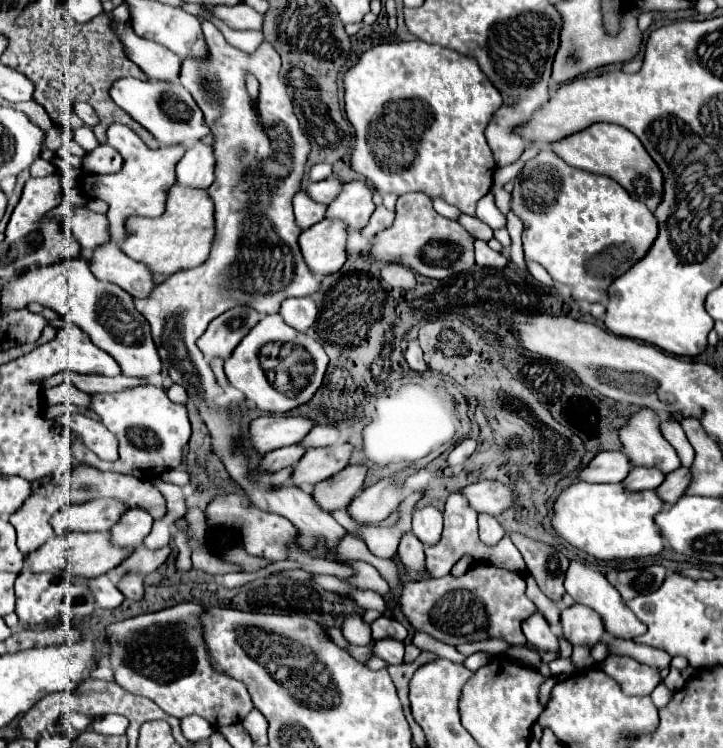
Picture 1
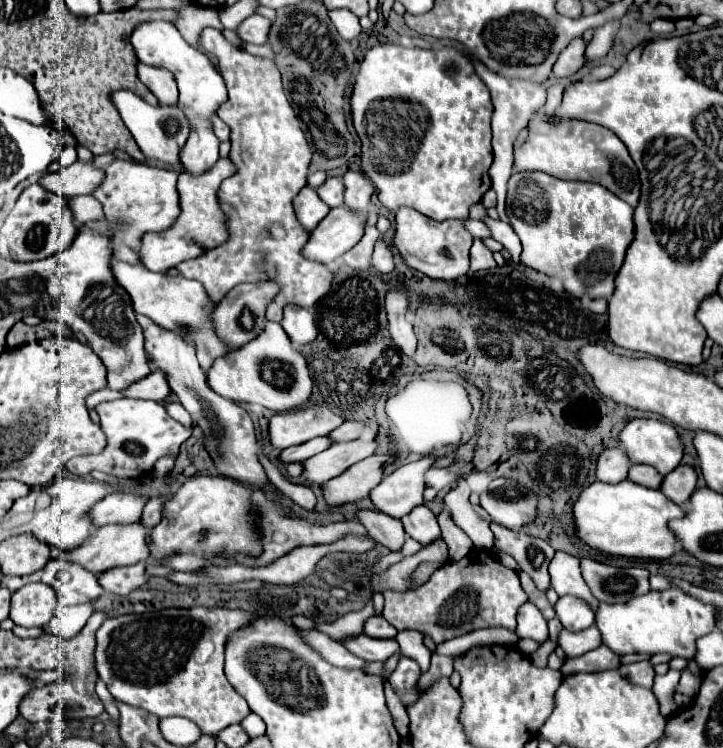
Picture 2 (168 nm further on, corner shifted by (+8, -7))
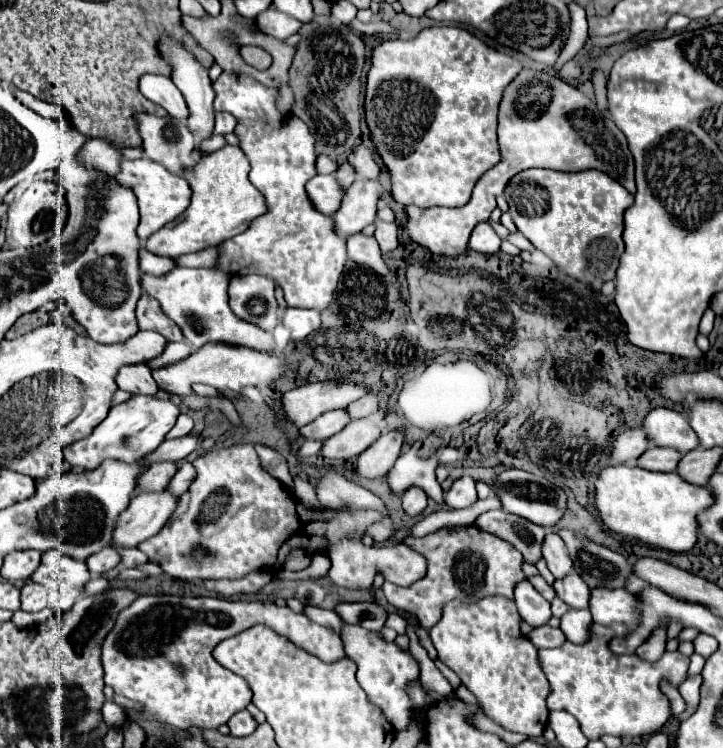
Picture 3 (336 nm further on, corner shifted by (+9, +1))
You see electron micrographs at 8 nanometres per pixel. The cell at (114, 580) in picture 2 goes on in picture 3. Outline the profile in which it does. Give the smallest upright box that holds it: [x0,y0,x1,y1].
[86,546,120,576]

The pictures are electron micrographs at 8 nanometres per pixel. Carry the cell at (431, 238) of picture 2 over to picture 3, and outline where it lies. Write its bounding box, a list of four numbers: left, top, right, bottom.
[408,68,636,256]

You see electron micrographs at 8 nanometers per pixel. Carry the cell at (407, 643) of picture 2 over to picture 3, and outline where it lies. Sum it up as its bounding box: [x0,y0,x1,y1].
[386,612,406,634]

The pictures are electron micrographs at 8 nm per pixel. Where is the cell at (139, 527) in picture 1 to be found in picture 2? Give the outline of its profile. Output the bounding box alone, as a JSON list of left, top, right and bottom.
[139,498,167,530]

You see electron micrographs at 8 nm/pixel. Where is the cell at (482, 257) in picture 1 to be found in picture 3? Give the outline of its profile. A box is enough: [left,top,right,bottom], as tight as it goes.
[470,222,500,254]

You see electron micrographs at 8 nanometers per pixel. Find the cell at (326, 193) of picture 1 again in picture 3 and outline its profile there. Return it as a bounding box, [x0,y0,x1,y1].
[336,162,356,188]

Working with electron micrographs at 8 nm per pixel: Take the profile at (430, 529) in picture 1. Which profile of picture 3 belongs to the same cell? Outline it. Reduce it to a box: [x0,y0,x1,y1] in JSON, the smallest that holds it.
[402,486,428,516]

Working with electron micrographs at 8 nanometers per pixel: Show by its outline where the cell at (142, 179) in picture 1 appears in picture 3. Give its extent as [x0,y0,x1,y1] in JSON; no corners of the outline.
[116,158,190,240]

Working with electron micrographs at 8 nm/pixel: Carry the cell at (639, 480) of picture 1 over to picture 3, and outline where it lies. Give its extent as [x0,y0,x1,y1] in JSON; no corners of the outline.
[638,446,682,472]

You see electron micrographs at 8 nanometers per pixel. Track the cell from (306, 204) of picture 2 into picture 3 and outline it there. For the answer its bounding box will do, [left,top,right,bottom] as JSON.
[308,174,346,214]

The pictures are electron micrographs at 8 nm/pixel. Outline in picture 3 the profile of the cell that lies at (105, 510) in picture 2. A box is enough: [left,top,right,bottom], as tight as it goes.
[136,462,178,494]

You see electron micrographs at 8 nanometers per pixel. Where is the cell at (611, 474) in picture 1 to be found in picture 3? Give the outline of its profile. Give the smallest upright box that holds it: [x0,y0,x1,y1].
[612,428,650,464]

